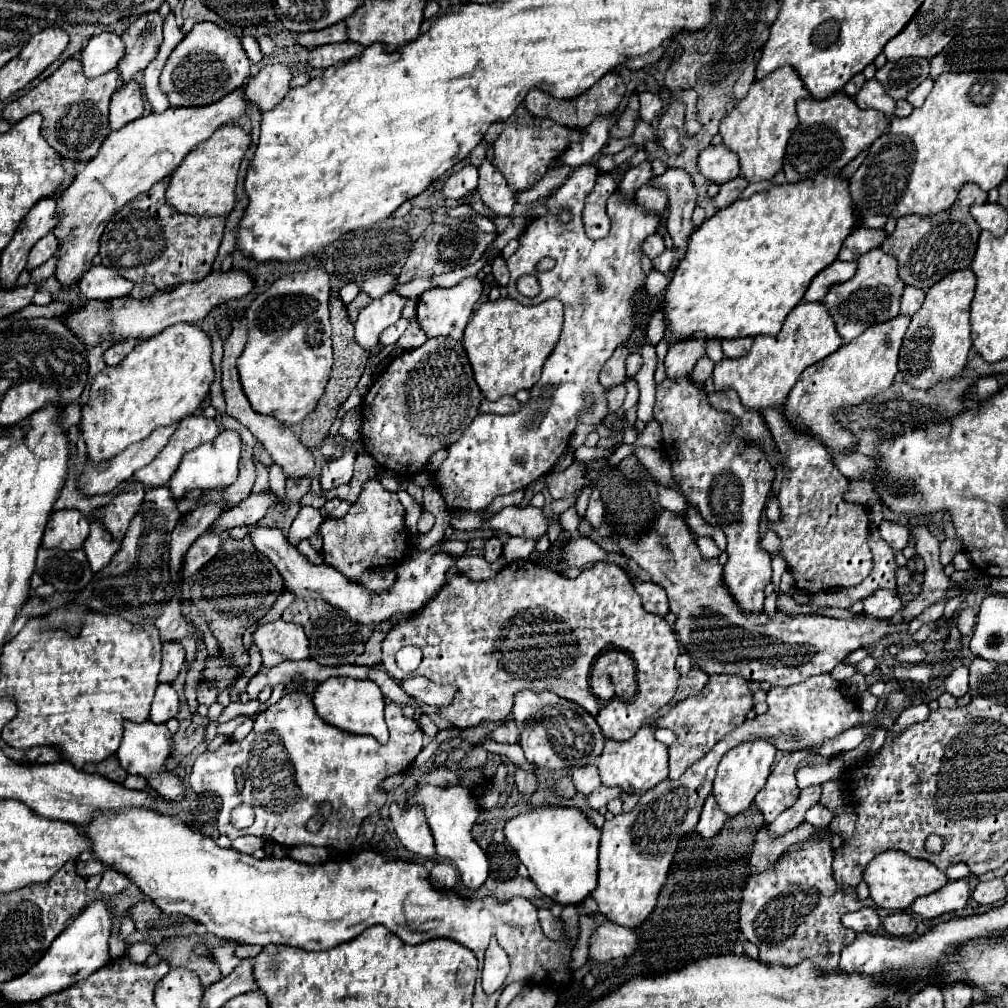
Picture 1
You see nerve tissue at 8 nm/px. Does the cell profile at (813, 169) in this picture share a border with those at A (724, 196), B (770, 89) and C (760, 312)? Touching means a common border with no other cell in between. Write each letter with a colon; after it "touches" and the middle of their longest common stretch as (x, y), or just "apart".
A: apart
B: touches (793, 130)
C: touches (812, 178)

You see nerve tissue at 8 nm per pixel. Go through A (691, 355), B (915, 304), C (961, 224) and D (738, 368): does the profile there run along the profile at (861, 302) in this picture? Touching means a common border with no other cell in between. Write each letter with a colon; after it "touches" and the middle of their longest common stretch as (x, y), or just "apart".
A: apart
B: touches (900, 299)
C: touches (896, 262)
D: touches (833, 321)

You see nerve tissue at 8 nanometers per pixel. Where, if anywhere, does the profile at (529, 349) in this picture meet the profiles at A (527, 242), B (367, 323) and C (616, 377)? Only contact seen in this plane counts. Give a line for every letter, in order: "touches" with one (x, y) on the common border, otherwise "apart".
A: touches (560, 331)
B: apart
C: apart

